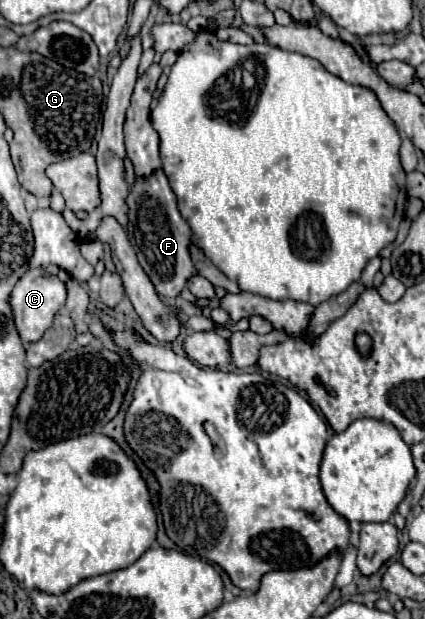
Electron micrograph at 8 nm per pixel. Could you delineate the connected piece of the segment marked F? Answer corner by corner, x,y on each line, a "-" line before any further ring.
157,171
147,179
137,179
135,187
127,197
127,205
129,205
127,229
129,235
133,233
135,251
143,271
149,275
151,283
155,285
155,291
161,297
177,297
185,289
187,281
199,271
195,269
189,253
191,227
187,225
187,221
183,221
177,209
177,197
169,187
165,173

